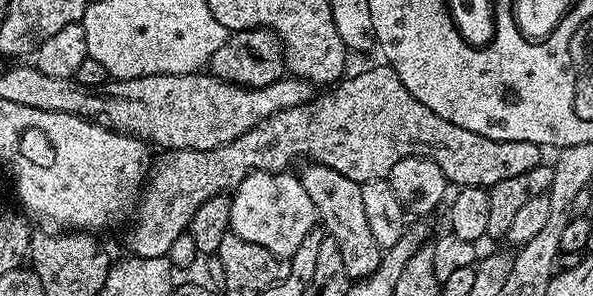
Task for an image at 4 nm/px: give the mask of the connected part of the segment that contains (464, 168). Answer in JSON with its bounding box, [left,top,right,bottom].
[129,66,543,258]

